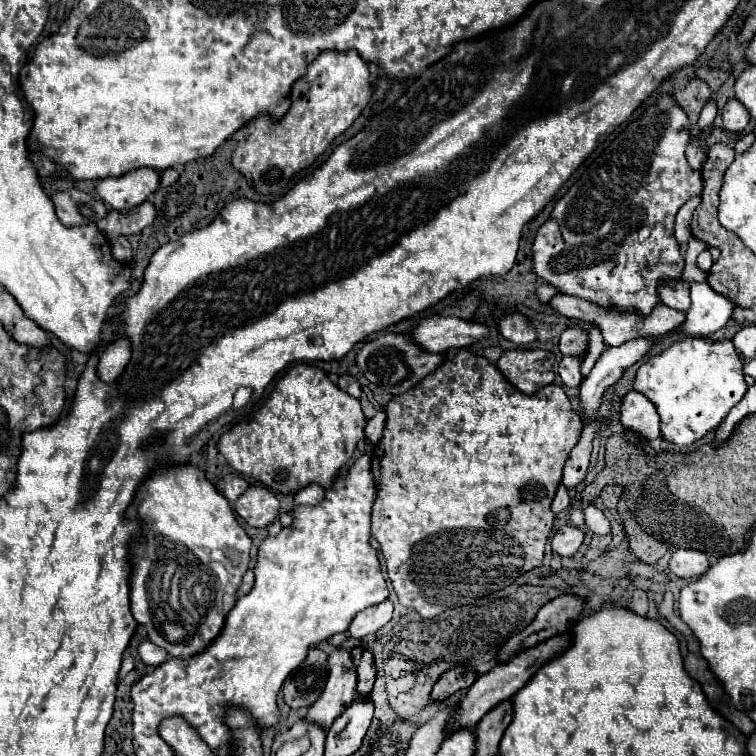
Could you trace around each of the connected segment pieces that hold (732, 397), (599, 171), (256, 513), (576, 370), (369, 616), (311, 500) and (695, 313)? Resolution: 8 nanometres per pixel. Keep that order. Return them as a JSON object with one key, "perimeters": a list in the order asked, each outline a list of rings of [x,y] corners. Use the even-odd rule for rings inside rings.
{"perimeters":[[[[684,338],[640,366],[634,380],[634,390],[644,394],[656,406],[656,412],[660,416],[662,438],[676,446],[690,446],[720,426],[728,412],[740,402],[748,386],[744,380],[740,358],[736,356],[734,344],[730,340],[714,342],[708,338]]],[[[660,94],[654,104],[646,106],[642,114],[638,114],[638,120],[630,120],[626,124],[626,128],[604,148],[604,152],[584,170],[584,174],[570,186],[570,190],[556,202],[554,210],[552,210],[552,222],[556,224],[544,224],[538,234],[536,234],[536,240],[534,240],[534,246],[532,246],[532,254],[534,254],[534,272],[544,278],[548,284],[556,286],[560,292],[564,294],[574,294],[574,296],[580,296],[580,298],[586,298],[594,304],[600,304],[604,308],[615,307],[622,310],[640,311],[642,314],[650,314],[652,309],[660,303],[658,298],[658,282],[660,280],[668,280],[668,278],[680,278],[682,276],[682,270],[684,270],[684,258],[680,254],[680,248],[678,248],[678,242],[674,240],[674,218],[676,218],[676,212],[680,210],[680,206],[684,202],[688,202],[688,198],[694,198],[694,196],[700,196],[702,192],[702,176],[700,176],[700,170],[694,170],[688,162],[686,162],[686,156],[684,156],[684,150],[686,146],[690,144],[690,118],[688,114],[682,110],[682,106],[676,102],[676,98],[672,94]]],[[[250,486],[234,504],[238,516],[254,528],[266,528],[272,524],[278,516],[278,508],[280,506],[274,492],[262,486]]],[[[564,356],[558,364],[558,372],[560,372],[560,378],[566,386],[566,378],[568,378],[568,388],[578,388],[580,382],[582,382],[582,376],[580,376],[580,364],[582,360],[578,356]],[[568,374],[568,376],[566,376]]],[[[384,600],[376,606],[368,606],[364,610],[360,610],[352,624],[350,624],[350,636],[354,638],[364,638],[368,634],[374,634],[378,632],[384,624],[388,624],[392,618],[392,602],[390,600]]],[[[310,484],[310,488],[302,488],[296,494],[296,504],[320,504],[320,500],[324,498],[324,488],[320,484]]],[[[706,282],[690,284],[690,296],[692,306],[688,310],[686,322],[682,324],[682,330],[686,334],[712,334],[726,326],[726,322],[732,318],[736,304],[718,292],[714,292]]]]}

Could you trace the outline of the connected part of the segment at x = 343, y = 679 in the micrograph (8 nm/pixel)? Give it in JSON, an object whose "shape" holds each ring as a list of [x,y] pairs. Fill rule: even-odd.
{"shape":[[[338,648],[328,656],[330,666],[330,678],[320,694],[320,698],[308,708],[306,716],[312,716],[312,720],[320,720],[324,728],[332,724],[332,720],[342,712],[344,704],[352,700],[358,684],[356,668],[352,662],[350,652]]]}

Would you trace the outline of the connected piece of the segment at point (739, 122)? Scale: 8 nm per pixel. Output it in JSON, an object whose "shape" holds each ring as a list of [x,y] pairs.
{"shape":[[[730,98],[722,110],[722,120],[724,120],[724,128],[730,132],[742,132],[746,128],[746,124],[750,122],[750,114],[744,108],[744,104],[740,104],[736,98]]]}

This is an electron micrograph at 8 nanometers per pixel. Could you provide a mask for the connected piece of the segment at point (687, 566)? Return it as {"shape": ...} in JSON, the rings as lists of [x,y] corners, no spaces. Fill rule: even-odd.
{"shape":[[[678,550],[670,558],[670,570],[680,578],[702,576],[708,570],[708,566],[708,556],[698,550]]]}

